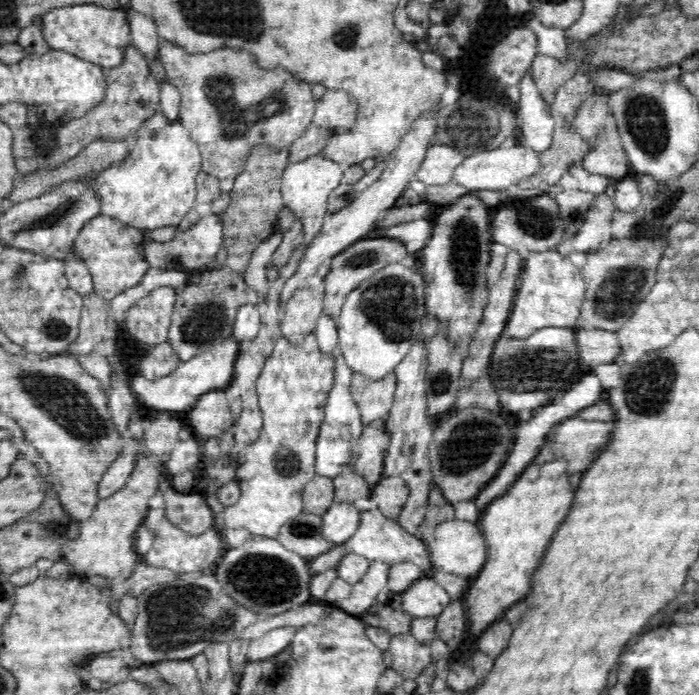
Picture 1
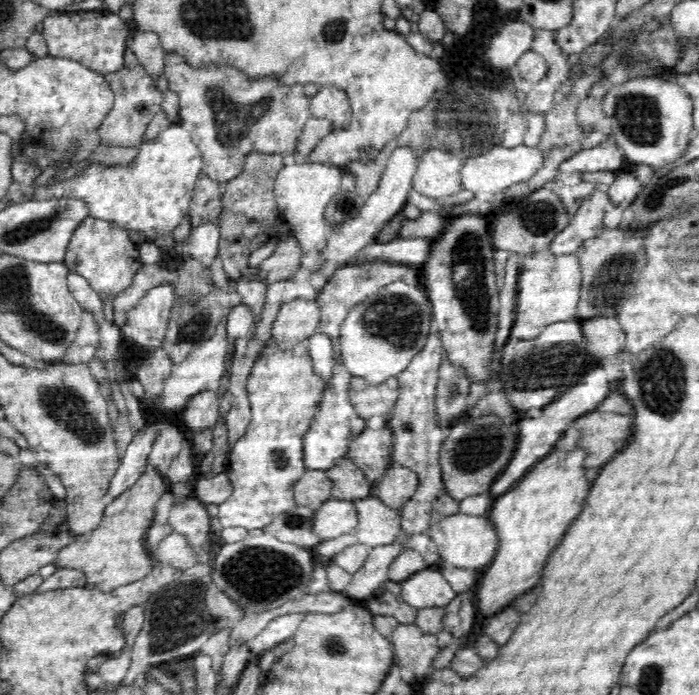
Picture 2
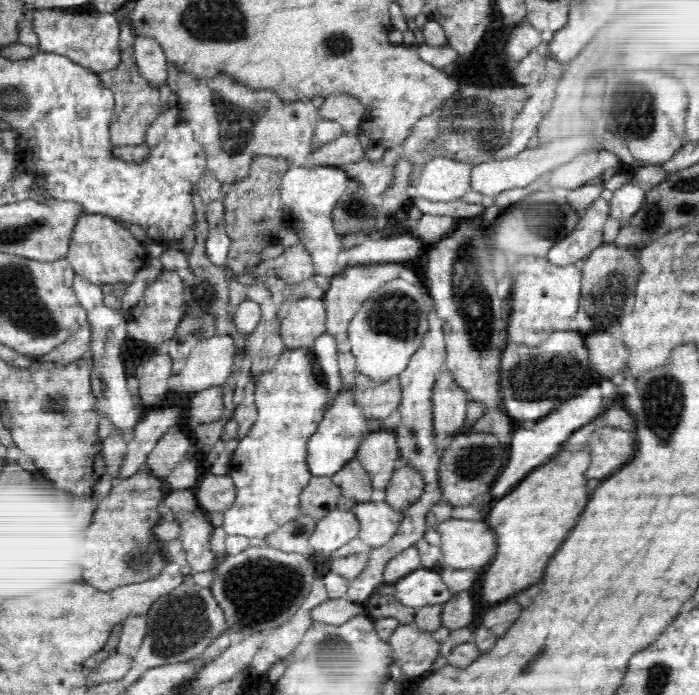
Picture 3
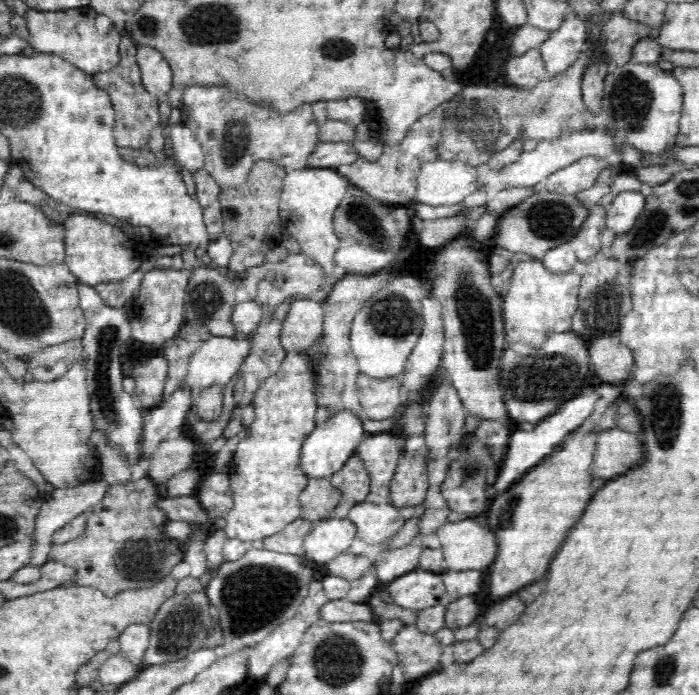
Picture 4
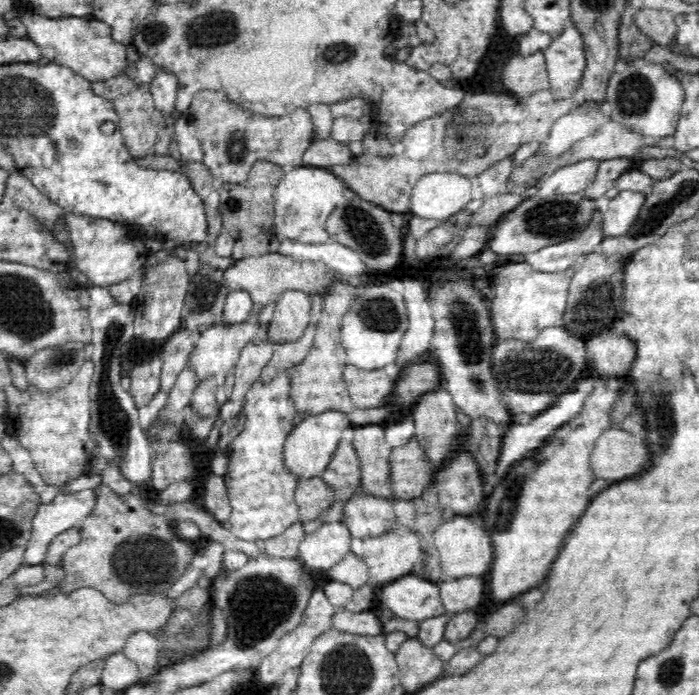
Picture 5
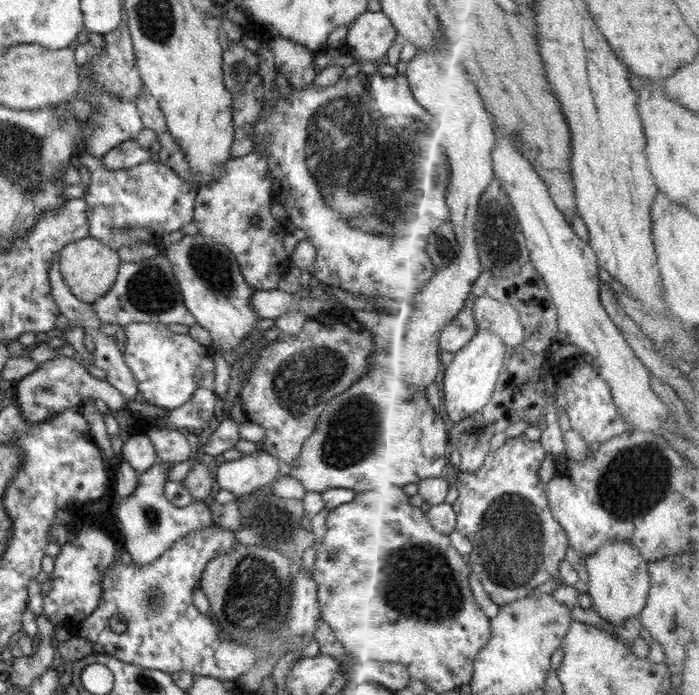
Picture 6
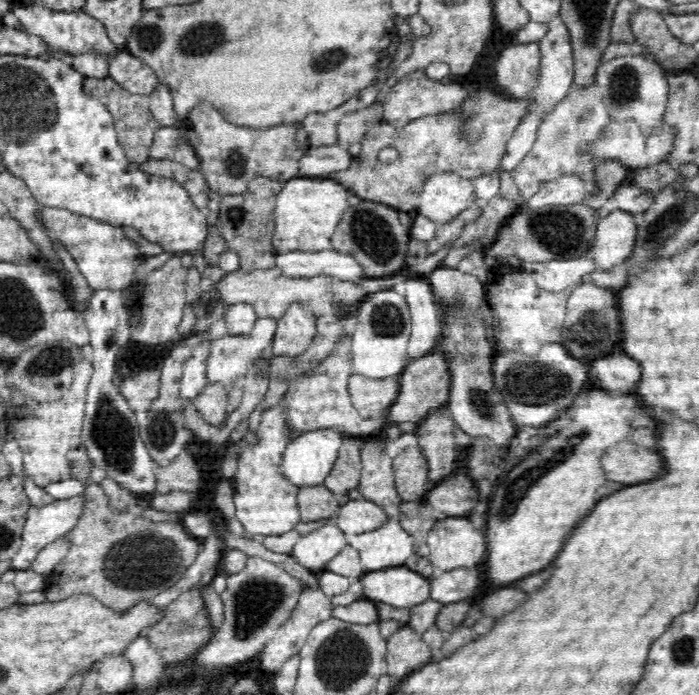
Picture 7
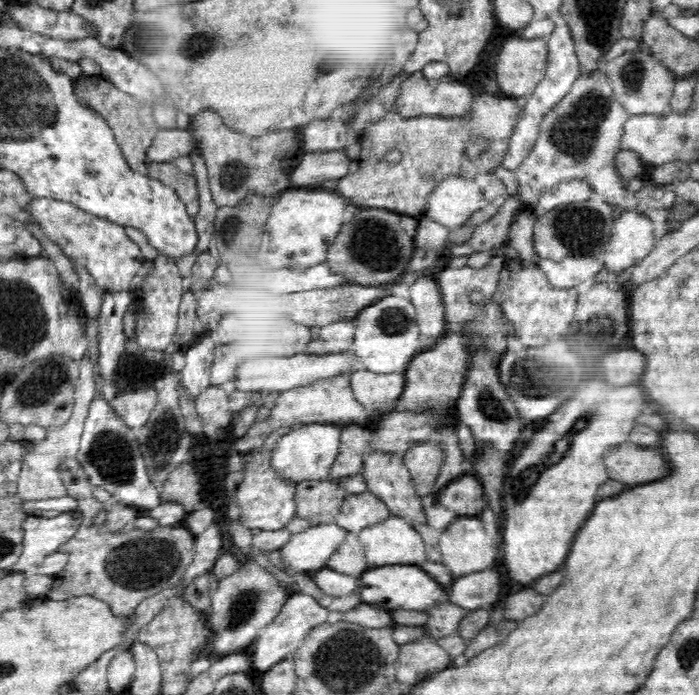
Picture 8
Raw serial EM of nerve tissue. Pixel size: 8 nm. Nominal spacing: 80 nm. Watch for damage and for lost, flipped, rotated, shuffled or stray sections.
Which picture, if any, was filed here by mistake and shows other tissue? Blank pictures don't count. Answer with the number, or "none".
6

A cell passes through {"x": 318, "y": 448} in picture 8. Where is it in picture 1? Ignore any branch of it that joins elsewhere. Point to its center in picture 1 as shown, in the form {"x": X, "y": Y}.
{"x": 335, "y": 447}

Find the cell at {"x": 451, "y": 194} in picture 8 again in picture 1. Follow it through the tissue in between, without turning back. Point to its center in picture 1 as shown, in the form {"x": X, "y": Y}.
{"x": 437, "y": 170}

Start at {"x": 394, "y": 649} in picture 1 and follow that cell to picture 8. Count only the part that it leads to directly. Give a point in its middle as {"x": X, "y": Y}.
{"x": 417, "y": 660}

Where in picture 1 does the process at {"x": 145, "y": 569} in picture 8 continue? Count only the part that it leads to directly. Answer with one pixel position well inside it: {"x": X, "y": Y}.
{"x": 106, "y": 547}

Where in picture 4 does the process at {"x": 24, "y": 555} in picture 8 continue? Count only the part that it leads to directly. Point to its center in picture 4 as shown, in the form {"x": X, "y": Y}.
{"x": 65, "y": 505}

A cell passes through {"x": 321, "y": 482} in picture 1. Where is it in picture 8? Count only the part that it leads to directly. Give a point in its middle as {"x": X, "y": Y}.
{"x": 318, "y": 502}

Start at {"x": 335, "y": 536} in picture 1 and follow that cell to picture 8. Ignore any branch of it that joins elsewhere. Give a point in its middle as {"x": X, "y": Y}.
{"x": 306, "y": 551}

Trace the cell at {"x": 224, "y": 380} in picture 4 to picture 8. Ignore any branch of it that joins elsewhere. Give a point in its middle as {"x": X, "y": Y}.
{"x": 227, "y": 357}

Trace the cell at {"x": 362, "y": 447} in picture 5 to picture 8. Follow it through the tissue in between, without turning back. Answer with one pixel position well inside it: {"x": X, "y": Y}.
{"x": 385, "y": 474}

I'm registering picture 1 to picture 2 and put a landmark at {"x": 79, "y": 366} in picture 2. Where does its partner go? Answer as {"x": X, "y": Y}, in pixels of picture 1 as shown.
{"x": 74, "y": 360}

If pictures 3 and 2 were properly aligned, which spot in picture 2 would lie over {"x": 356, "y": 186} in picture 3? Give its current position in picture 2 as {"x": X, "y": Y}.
{"x": 351, "y": 187}

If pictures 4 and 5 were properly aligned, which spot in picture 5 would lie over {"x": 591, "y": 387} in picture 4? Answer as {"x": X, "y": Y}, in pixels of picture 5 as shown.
{"x": 586, "y": 380}

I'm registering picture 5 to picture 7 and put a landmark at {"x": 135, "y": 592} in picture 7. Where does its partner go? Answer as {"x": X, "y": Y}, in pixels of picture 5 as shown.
{"x": 139, "y": 593}

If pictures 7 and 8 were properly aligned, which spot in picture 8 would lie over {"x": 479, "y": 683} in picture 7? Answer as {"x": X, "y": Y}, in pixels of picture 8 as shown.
{"x": 497, "y": 689}

